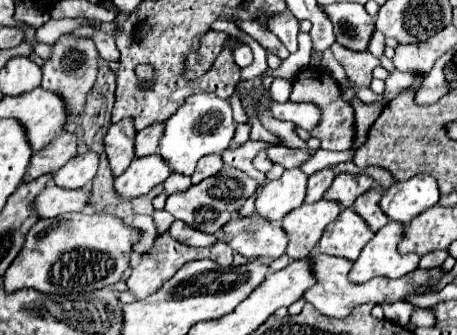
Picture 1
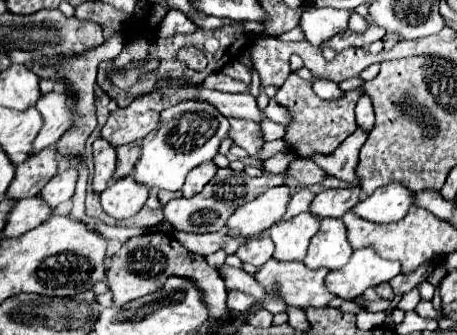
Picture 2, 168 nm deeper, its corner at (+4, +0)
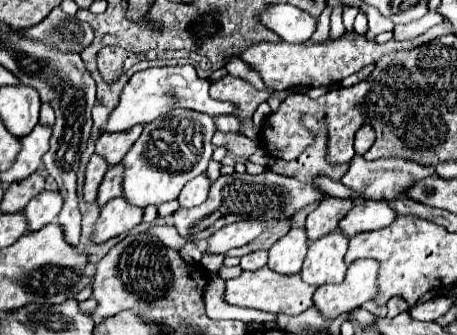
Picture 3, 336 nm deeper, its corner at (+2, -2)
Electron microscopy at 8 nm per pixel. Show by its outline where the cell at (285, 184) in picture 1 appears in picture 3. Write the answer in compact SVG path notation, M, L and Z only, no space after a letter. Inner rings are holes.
M244 220L238 224L230 224L206 240L206 252L224 256L230 248L238 248L252 242L264 230L266 230L266 222L258 222L258 220Z

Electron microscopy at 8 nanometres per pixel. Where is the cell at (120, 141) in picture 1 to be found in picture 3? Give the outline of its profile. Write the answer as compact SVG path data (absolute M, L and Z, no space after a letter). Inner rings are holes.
M92 156L90 158L90 162L88 162L88 166L86 166L86 180L84 180L84 194L82 194L82 200L84 202L94 202L96 200L96 192L98 192L98 186L100 186L100 182L102 182L102 176L106 174L106 170L108 170L108 164L106 164L106 160L104 158L100 158L100 156Z

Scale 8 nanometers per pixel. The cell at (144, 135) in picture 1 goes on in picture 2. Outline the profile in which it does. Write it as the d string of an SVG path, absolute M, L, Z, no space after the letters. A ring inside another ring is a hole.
M130 142L124 146L116 148L118 152L118 166L116 166L116 178L128 176L132 174L134 166L136 166L136 158L140 158L140 142Z

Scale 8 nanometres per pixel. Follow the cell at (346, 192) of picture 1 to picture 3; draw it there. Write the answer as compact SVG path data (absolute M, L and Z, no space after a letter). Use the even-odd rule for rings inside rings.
M326 196L322 204L306 218L306 236L310 242L330 234L338 228L338 222L348 214L348 210L354 206L352 200L340 200L334 196Z

